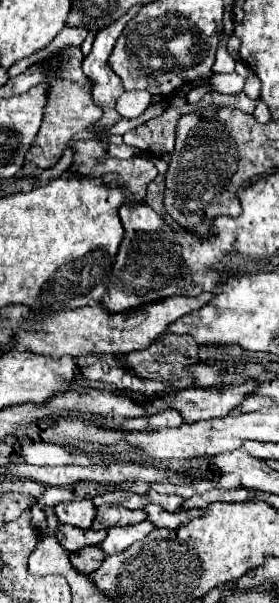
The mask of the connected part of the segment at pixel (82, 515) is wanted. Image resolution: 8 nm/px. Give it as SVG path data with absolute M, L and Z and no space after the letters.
M81 499L81 501L69 501L69 503L59 503L55 507L55 515L59 523L75 525L81 529L89 529L91 521L95 519L95 505L91 499Z

